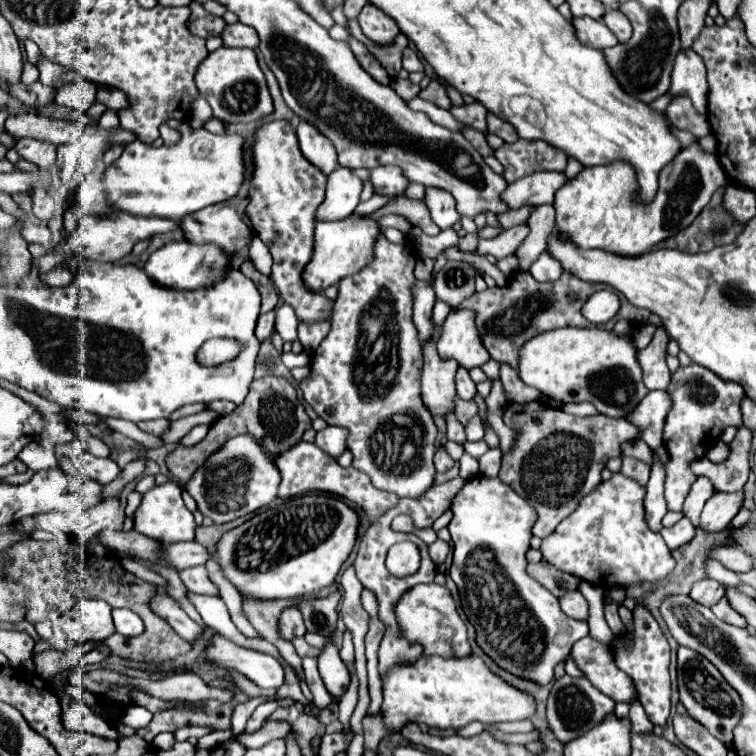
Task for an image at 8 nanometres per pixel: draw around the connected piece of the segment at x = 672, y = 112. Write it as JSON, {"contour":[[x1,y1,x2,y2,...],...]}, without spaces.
{"contour":[[674,96,666,108,666,118,680,130,692,132,696,138,704,138,710,134,710,126,706,116,698,116,688,96]]}

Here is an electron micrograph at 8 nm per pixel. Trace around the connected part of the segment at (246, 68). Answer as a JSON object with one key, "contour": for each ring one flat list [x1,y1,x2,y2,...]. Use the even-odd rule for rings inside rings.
{"contour":[[218,48,210,52,194,74,196,88,210,104,214,118,222,122,256,122,272,112,272,96,266,86,266,78,258,66,256,54,250,48]]}

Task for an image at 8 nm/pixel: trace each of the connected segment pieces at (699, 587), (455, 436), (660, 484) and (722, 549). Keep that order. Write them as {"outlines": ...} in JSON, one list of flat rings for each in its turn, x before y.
{"outlines":[[[698,580,698,582,694,582,694,586,690,590,692,600,696,600,698,604,704,604,704,606,716,604,724,594,726,594,726,588,716,580]],[[456,412,446,414,446,424,448,424,448,432,446,432,448,440,456,440,456,442,464,444,466,442,466,432,464,432,464,426,460,424]],[[652,452,652,474,650,480,646,484,646,498,644,498,644,506,646,506,646,518,648,518,648,526,656,532,660,532,662,526,662,518,668,512,666,500,664,500,664,480,666,480,666,466,662,464,660,456,656,452]],[[714,546,710,550,710,558,718,560,726,568,734,572,748,572,752,568,750,556,746,556,740,548,728,548,728,546]]]}

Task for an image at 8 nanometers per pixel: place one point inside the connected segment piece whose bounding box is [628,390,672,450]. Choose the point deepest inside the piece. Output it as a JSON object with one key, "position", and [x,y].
{"position":[651,414]}

